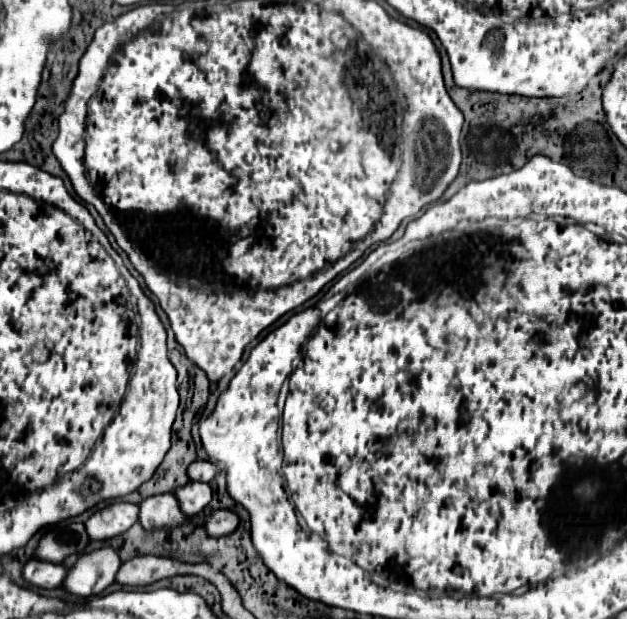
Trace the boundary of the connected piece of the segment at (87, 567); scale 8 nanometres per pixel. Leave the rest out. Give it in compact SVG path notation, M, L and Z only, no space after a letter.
M111 547L85 553L79 557L75 567L69 569L69 575L63 587L69 593L81 595L81 597L99 595L115 581L115 573L119 571L119 565L121 565L121 559Z

